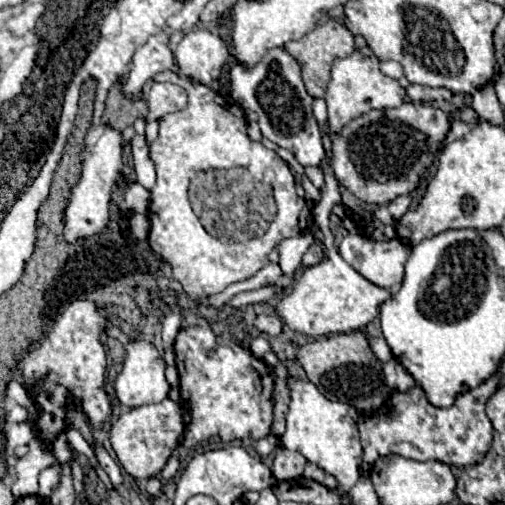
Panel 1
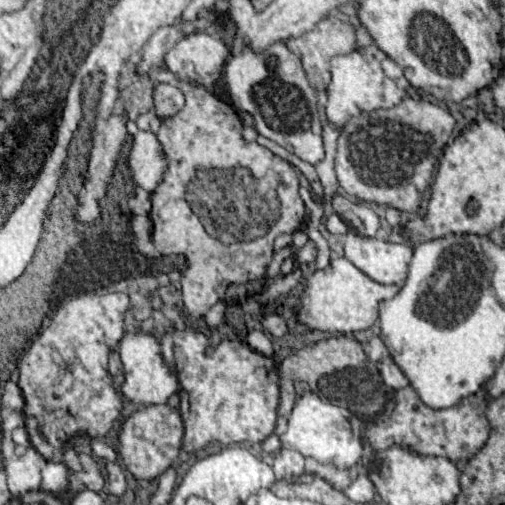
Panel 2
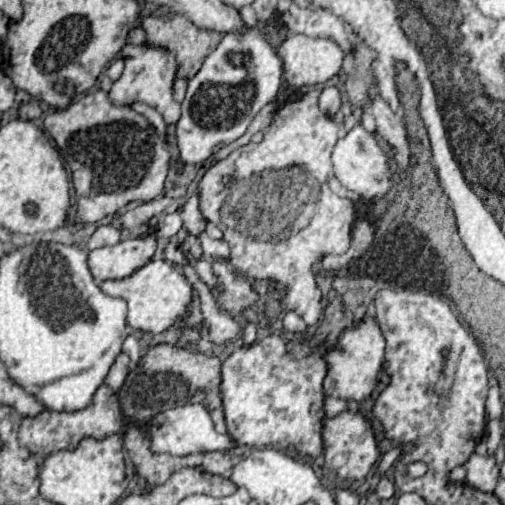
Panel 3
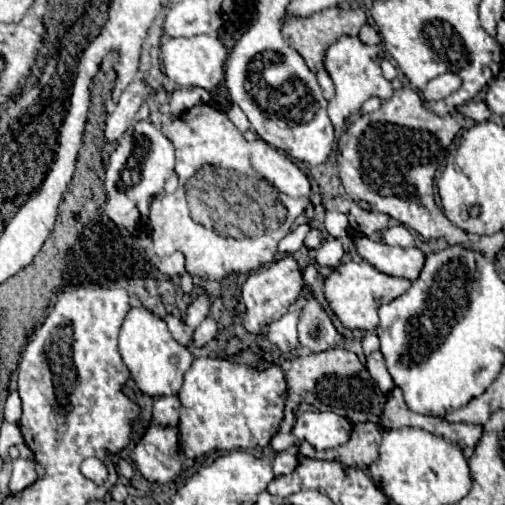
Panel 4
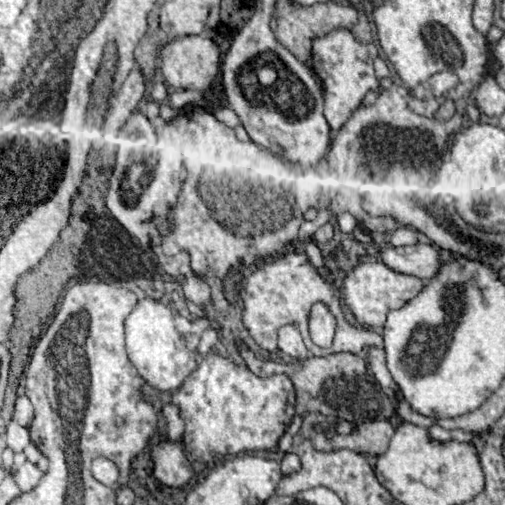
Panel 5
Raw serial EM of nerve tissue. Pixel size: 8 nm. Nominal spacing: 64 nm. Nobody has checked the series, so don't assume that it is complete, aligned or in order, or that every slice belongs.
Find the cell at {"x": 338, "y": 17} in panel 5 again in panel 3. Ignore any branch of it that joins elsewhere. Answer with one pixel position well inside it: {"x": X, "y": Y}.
{"x": 189, "y": 45}

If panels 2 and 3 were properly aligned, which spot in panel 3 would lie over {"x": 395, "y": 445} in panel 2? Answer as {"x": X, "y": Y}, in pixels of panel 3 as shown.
{"x": 109, "y": 445}

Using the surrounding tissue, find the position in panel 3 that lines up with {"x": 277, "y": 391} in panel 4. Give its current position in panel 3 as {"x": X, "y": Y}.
{"x": 227, "y": 391}

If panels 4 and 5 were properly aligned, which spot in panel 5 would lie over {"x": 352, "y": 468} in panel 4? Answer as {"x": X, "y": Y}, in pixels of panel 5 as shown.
{"x": 359, "y": 468}

